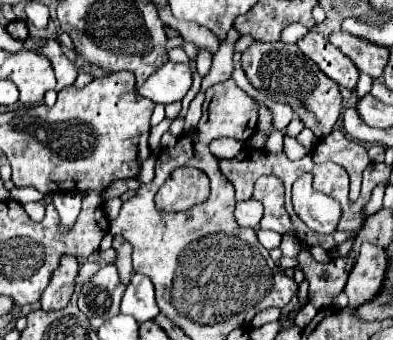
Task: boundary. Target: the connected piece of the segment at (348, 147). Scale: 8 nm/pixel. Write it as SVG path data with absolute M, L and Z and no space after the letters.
M334 129L326 139L318 143L314 149L314 163L332 161L342 165L350 177L349 199L356 201L360 195L362 171L370 165L370 157L364 145L350 141L340 129Z

